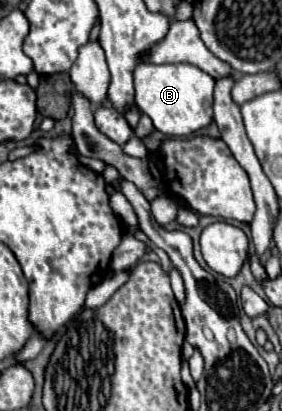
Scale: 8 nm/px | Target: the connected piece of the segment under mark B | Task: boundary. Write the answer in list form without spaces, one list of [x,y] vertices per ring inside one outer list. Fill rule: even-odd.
[[[140,63],[134,69],[134,87],[136,87],[136,107],[146,113],[154,127],[168,137],[192,135],[208,127],[214,119],[214,83],[216,79],[204,73],[202,69],[190,63],[178,65],[154,65]]]

